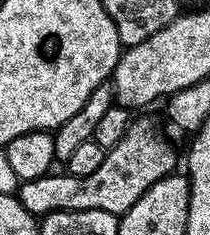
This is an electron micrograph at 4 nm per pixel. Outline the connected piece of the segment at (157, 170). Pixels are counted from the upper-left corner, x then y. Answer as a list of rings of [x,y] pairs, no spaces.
[[[135,117],[131,121],[128,132],[124,132],[124,136],[120,136],[120,144],[116,144],[112,149],[106,151],[104,164],[100,164],[100,168],[96,168],[96,172],[92,172],[92,176],[77,178],[67,173],[64,176],[45,174],[31,182],[22,182],[16,196],[20,200],[20,204],[35,216],[45,216],[61,210],[99,210],[121,216],[128,212],[128,208],[132,208],[132,204],[136,204],[136,200],[140,200],[140,196],[144,196],[144,192],[148,192],[148,188],[152,188],[152,184],[156,184],[156,180],[164,180],[164,176],[175,173],[177,166],[174,165],[177,162],[180,162],[180,154],[178,158],[173,144],[158,131],[157,124],[150,118]]]

